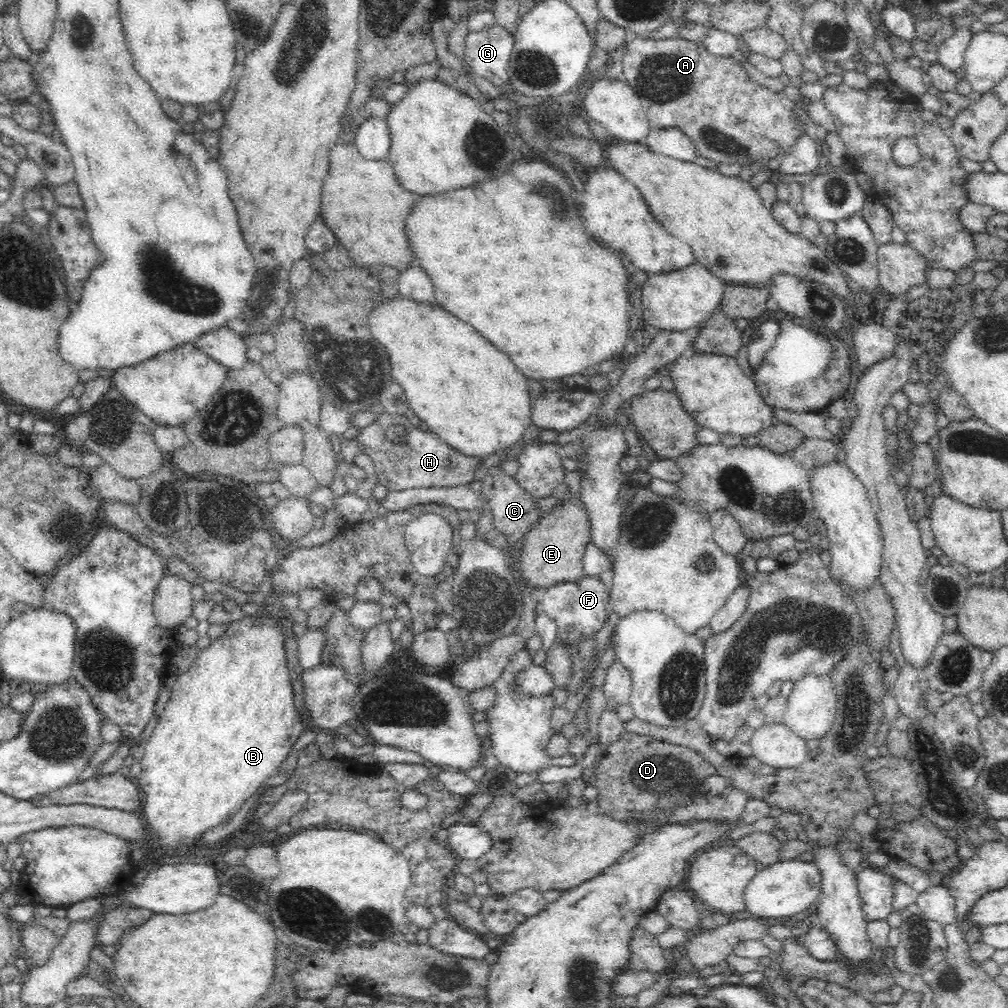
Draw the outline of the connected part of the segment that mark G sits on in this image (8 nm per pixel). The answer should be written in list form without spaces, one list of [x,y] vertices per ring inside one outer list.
[[[496,24],[480,32],[466,34],[464,62],[476,74],[489,80],[494,86],[509,83],[508,62],[513,49],[513,33]]]

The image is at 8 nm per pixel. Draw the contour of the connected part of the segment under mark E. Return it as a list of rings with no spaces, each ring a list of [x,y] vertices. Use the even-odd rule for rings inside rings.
[[[566,498],[559,501],[526,533],[518,569],[524,579],[528,579],[541,590],[556,583],[576,582],[584,578],[583,556],[586,546],[591,543],[592,529],[587,507],[581,500]]]

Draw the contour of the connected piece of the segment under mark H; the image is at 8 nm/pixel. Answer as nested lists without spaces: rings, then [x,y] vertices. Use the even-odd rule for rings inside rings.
[[[382,414],[380,420],[364,428],[364,430],[358,433],[357,437],[359,452],[366,452],[366,454],[370,456],[375,468],[378,483],[384,485],[389,492],[404,490],[405,488],[456,486],[457,484],[466,485],[474,480],[476,468],[478,468],[482,462],[486,462],[486,458],[488,458],[488,455],[482,457],[482,455],[467,455],[457,451],[448,446],[448,444],[442,442],[440,438],[437,438],[436,434],[429,431],[422,432],[418,426],[414,426],[414,424],[410,423],[410,420],[406,418],[405,414],[396,416]],[[399,423],[401,423],[409,433],[409,442],[406,445],[392,444],[386,439],[386,428],[391,426],[391,424]]]

